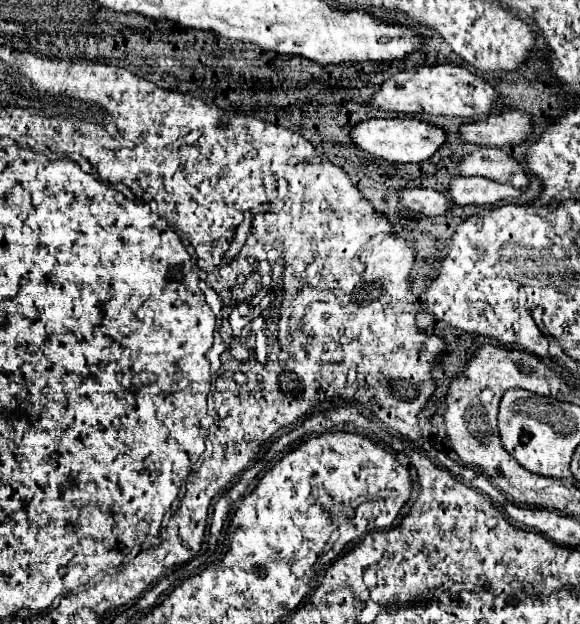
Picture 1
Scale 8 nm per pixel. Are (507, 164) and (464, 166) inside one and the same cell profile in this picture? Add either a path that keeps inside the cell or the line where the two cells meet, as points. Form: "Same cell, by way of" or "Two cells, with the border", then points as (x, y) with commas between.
Same cell, by way of (485, 166)

